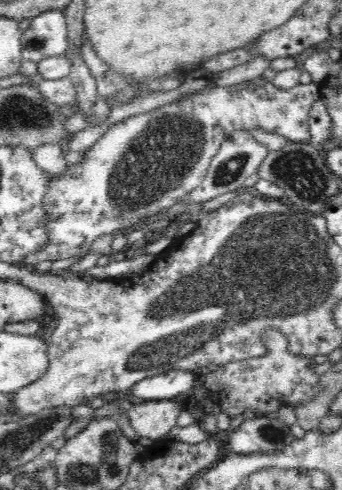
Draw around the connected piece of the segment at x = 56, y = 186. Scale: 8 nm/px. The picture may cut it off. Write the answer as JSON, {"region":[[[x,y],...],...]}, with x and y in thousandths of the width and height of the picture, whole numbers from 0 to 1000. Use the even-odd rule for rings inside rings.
{"region":[[[757,157],[731,169],[699,169],[696,176],[643,178],[620,169],[573,188],[582,190],[547,202],[509,202],[497,214],[325,255],[301,280],[243,314],[240,331],[202,339],[181,359],[149,361],[126,410],[126,429],[143,441],[143,455],[135,455],[140,494],[114,512],[79,518],[53,541],[96,545],[120,533],[246,527],[263,516],[284,484],[336,482],[354,467],[442,453],[447,439],[526,414],[541,398],[594,373],[629,314],[640,310],[652,288],[687,267],[757,261],[822,276],[845,290],[906,290],[901,237],[921,206],[936,204],[936,178],[918,167],[822,186]]]}

